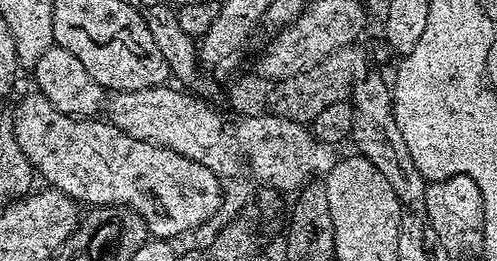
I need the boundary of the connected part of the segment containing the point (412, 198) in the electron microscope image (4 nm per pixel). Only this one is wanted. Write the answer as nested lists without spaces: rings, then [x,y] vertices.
[[[365,82],[355,84],[352,89],[352,105],[354,117],[350,136],[352,143],[354,142],[359,148],[355,149],[370,160],[372,166],[394,188],[398,199],[413,215],[425,217],[425,188],[428,181],[416,166],[416,162],[412,162],[410,144],[404,142],[404,134],[400,134],[400,126],[396,126],[391,85],[389,83],[365,84]]]

